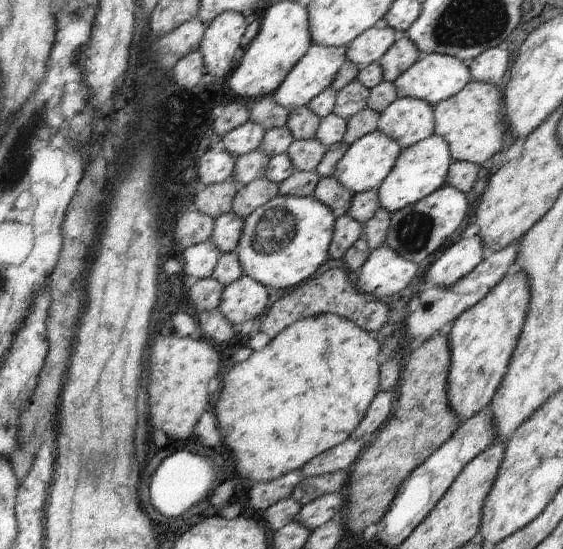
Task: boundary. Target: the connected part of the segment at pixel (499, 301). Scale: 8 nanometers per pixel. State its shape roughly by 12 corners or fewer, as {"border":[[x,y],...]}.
{"border":[[515,268],[448,333],[446,398],[487,409],[529,303]]}

